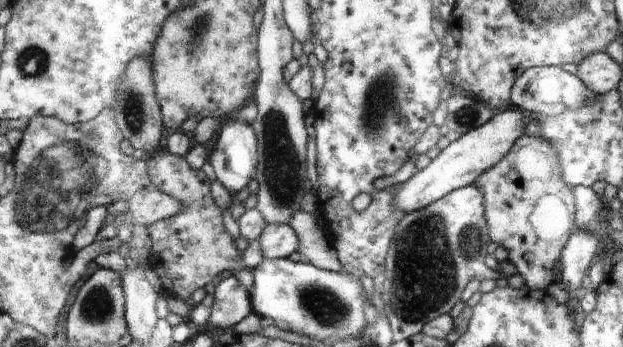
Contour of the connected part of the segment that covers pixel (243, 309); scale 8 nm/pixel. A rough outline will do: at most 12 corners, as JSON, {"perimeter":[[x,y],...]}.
{"perimeter":[[231,273],[216,284],[207,331],[249,316],[251,291]]}

